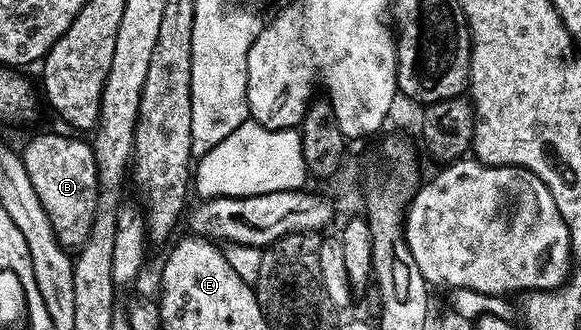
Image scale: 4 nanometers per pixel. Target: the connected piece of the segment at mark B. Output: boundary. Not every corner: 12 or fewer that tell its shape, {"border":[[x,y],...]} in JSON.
{"border":[[36,136],[21,149],[59,244],[88,241],[98,212],[93,146]]}

